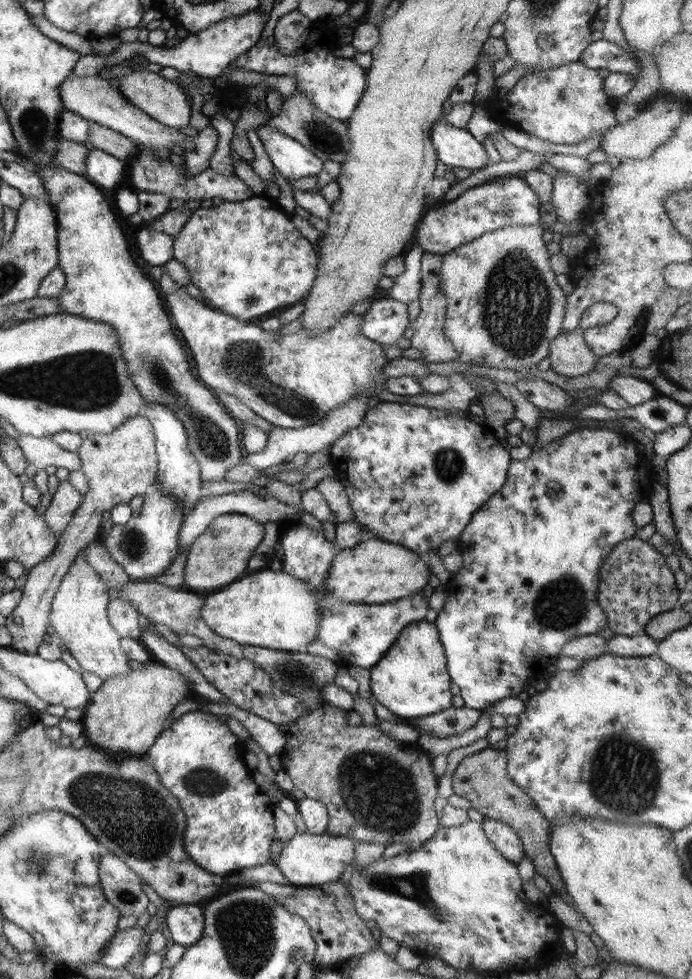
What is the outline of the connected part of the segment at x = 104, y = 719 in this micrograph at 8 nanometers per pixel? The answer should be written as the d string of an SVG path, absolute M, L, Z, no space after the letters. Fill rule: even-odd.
M148 662L146 668L132 669L127 675L120 675L106 679L102 686L91 694L89 705L83 709L81 722L84 735L88 743L117 757L142 757L146 756L148 749L154 744L158 735L169 724L174 707L187 699L193 699L194 694L191 684L181 672L168 668L164 663Z

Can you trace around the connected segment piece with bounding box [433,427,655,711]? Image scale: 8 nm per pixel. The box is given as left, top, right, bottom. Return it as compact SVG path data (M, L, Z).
M575 429L562 437L552 439L544 448L534 450L532 456L526 460L512 460L502 488L478 509L456 541L456 550L464 559L463 566L444 587L446 602L433 622L438 627L442 641L446 668L453 683L460 688L459 694L465 702L464 706L482 711L496 701L518 697L524 690L525 683L530 684L548 674L549 666L559 658L559 652L570 639L582 635L598 635L607 627L606 613L598 602L600 569L619 542L636 537L639 528L634 526L632 515L639 502L649 499L654 481L654 466L638 452L633 440L625 433L607 429Z

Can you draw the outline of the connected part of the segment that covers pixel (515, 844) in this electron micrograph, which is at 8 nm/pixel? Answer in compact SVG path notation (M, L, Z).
M485 817L481 825L488 840L506 857L506 860L512 864L522 862L522 857L525 856L523 844L509 824Z

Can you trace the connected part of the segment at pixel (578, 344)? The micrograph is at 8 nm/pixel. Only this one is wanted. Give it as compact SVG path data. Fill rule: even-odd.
M583 328L570 332L561 330L549 346L551 369L566 377L582 377L594 370L598 356L590 350L583 337Z

